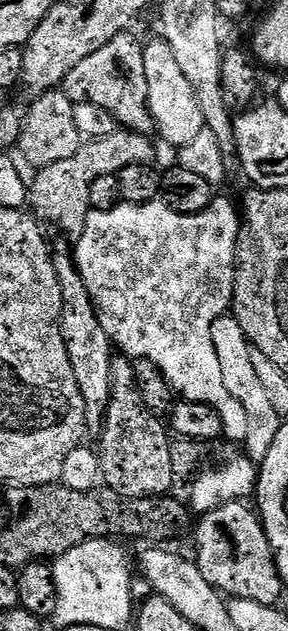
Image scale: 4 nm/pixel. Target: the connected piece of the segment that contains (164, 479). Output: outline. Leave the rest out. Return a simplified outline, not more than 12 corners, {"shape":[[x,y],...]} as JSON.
{"shape":[[112,359],[98,435],[102,482],[127,498],[174,483],[169,431]]}

